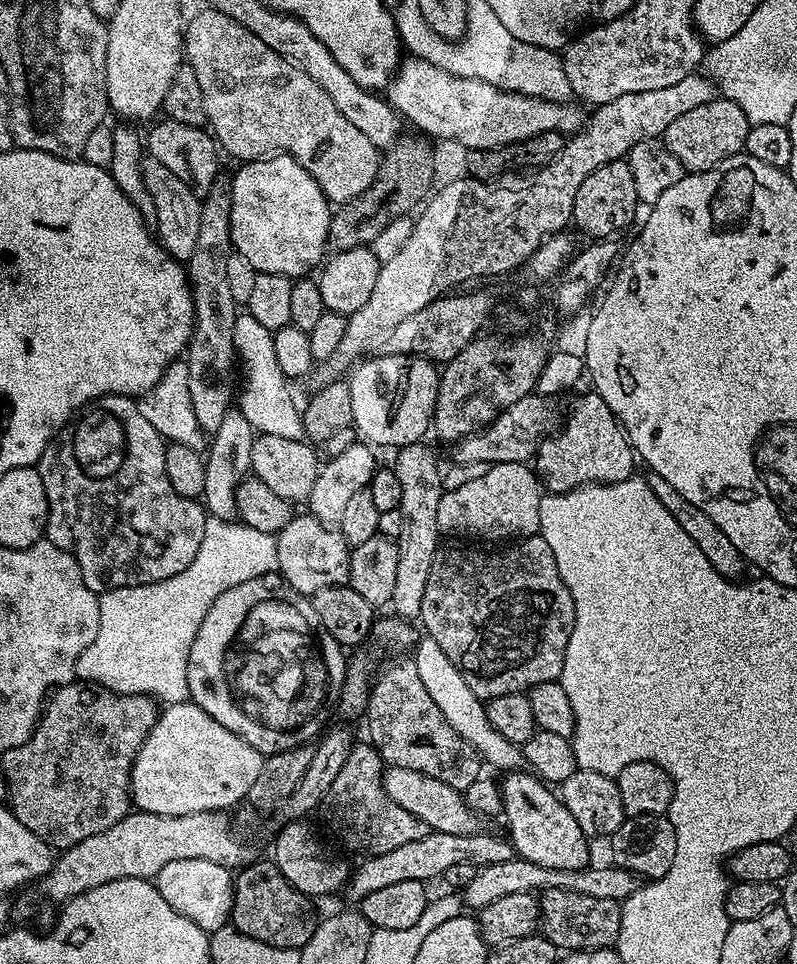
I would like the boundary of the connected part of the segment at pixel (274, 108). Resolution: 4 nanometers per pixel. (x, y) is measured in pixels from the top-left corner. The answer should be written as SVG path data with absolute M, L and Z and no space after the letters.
M207 6L196 17L187 21L184 30L184 55L186 64L193 68L194 75L198 78L198 85L202 86L202 102L206 102L207 127L214 137L217 145L225 153L237 156L237 161L247 162L259 160L269 154L283 154L293 156L310 178L318 182L322 194L333 205L339 206L346 200L352 200L362 194L374 182L380 169L381 153L330 102L330 94L310 78L296 64L279 56L262 38L250 34L246 26L234 22L234 18L226 18L218 10Z

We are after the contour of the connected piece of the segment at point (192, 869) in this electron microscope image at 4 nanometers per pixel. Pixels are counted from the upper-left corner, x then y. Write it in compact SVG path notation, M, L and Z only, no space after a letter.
M178 858L178 862L170 862L158 870L154 883L168 905L174 906L178 914L190 918L194 926L206 933L211 934L231 921L234 902L234 872L231 868L202 858Z

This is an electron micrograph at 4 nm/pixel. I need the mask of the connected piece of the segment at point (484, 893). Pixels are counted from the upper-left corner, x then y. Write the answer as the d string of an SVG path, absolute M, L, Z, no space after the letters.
M515 855L512 860L506 862L494 862L485 864L476 869L474 878L470 884L462 890L462 900L473 910L479 910L490 906L490 902L498 902L498 898L506 898L509 894L526 894L527 892L539 894L546 888L558 890L574 890L578 894L590 894L590 898L610 898L611 900L623 900L630 894L634 894L638 887L638 878L630 870L607 866L608 868L579 868L578 870L550 870L538 866L538 862L523 860Z

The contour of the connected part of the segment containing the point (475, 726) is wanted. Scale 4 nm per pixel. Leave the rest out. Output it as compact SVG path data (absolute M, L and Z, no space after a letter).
M427 638L417 639L414 645L414 659L422 683L426 685L426 691L430 698L434 698L434 706L442 710L442 718L446 718L446 722L450 722L450 726L454 726L454 730L458 730L458 734L462 734L462 738L466 738L466 742L474 746L474 750L487 767L489 764L492 768L501 768L501 773L504 774L525 767L523 747L502 738L502 734L498 734L498 730L490 726L485 701L480 700L474 690L470 690L470 686L466 686L466 678L458 674L458 666L454 666L454 662L446 658L446 653L442 651L442 646L438 646L438 642Z

